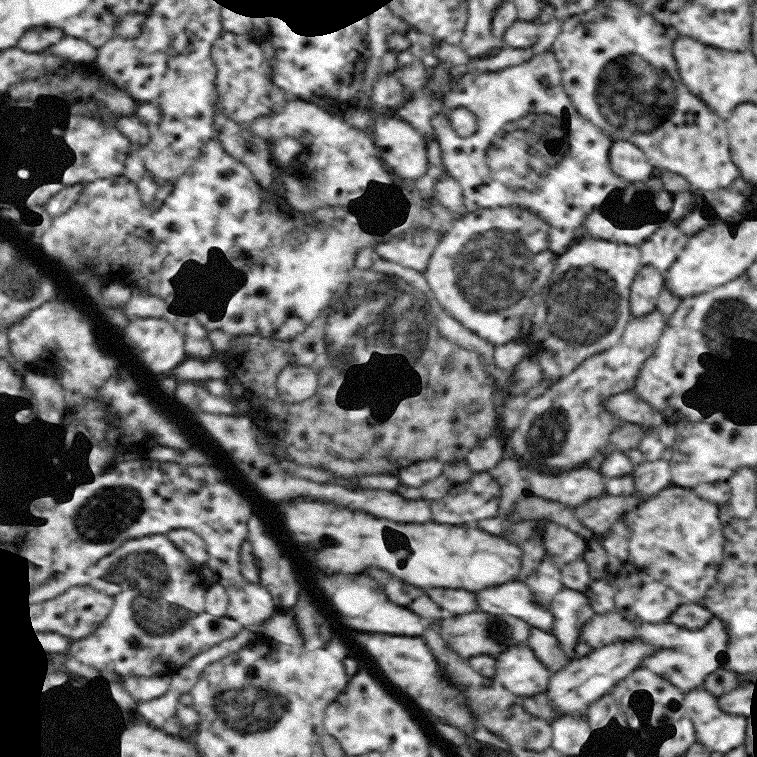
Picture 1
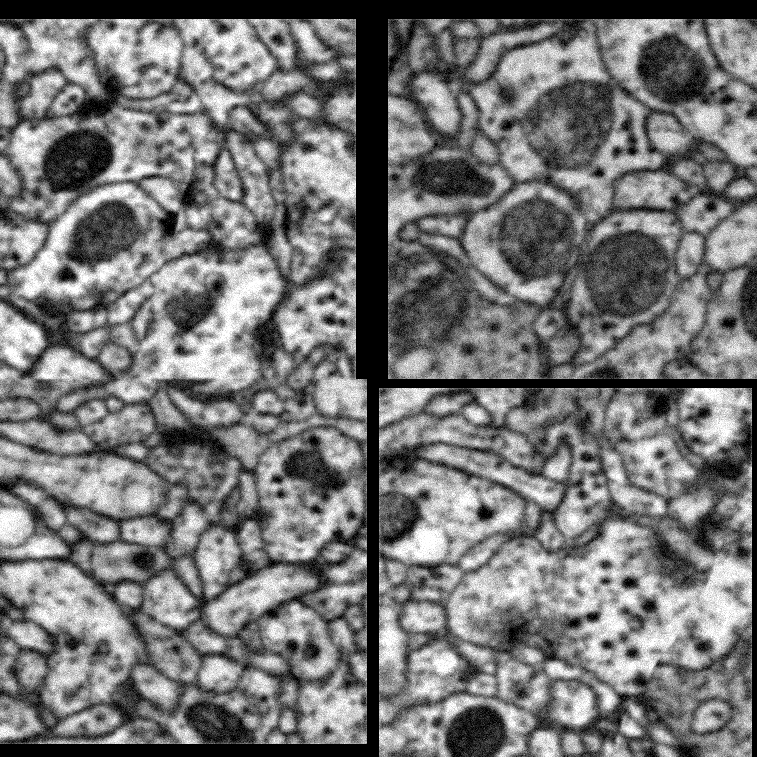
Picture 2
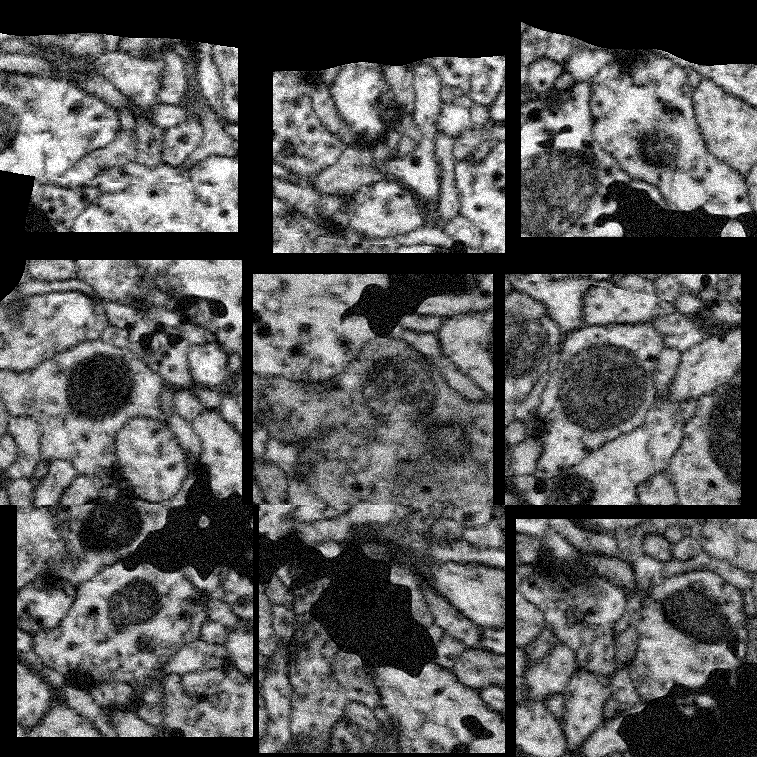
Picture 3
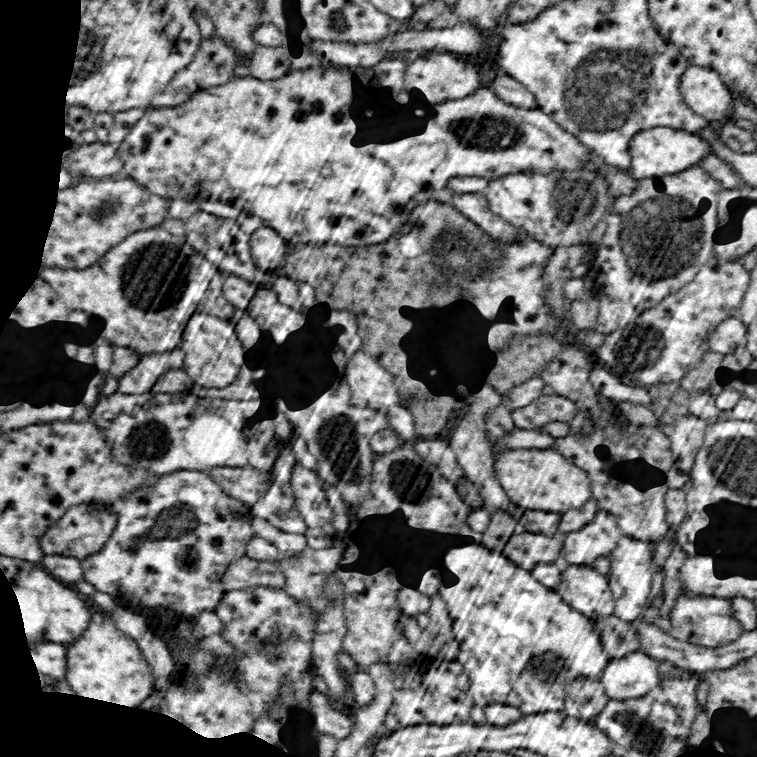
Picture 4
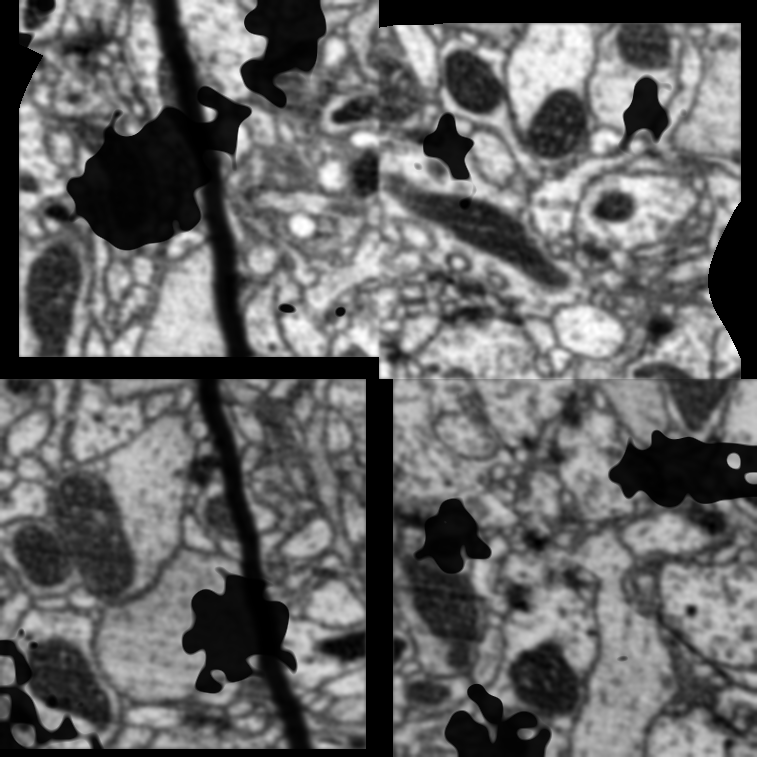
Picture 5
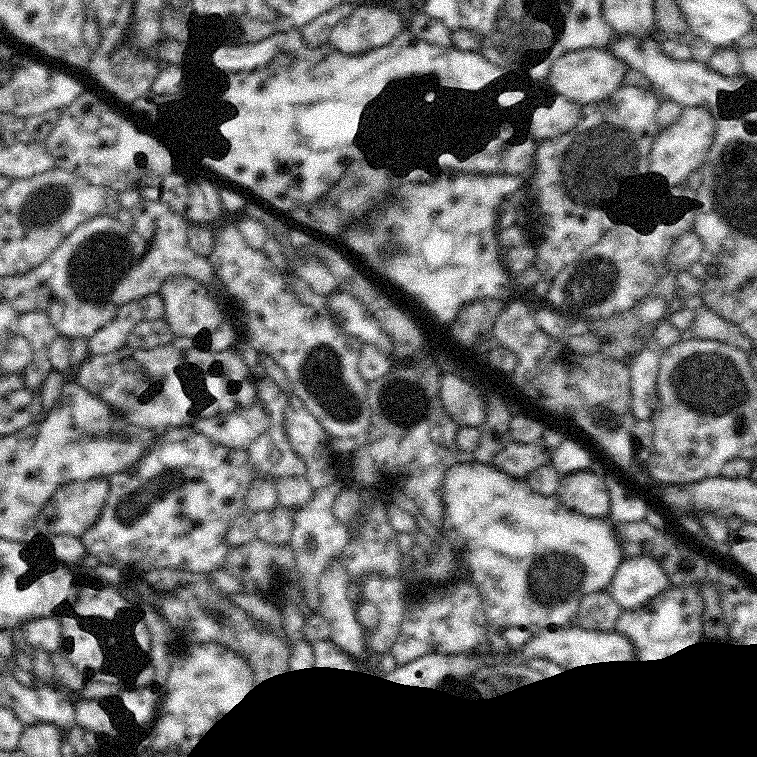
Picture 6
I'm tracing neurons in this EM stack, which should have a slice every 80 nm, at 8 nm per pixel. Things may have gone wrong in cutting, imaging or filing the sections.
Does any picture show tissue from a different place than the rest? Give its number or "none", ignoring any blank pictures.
5

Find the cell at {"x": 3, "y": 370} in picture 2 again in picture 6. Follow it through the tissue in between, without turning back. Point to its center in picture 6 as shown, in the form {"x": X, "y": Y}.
{"x": 45, "y": 633}

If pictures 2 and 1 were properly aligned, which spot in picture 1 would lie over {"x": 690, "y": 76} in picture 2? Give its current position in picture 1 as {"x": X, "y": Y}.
{"x": 653, "y": 98}

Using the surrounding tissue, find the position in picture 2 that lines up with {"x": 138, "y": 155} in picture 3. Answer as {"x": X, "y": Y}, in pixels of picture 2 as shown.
{"x": 538, "y": 528}

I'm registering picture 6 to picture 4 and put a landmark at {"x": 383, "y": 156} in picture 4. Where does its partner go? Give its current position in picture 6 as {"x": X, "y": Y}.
{"x": 312, "y": 122}

